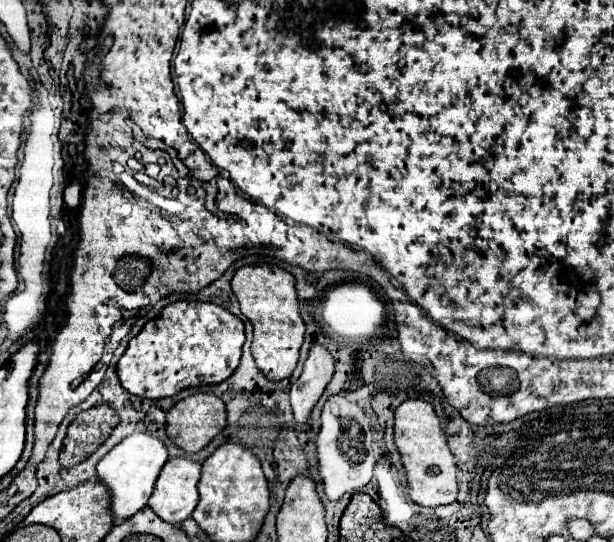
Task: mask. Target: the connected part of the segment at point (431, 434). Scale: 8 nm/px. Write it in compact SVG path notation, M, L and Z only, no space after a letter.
M407 399L395 411L395 445L401 453L409 487L411 499L423 507L439 507L449 505L457 499L459 485L457 485L457 465L455 457L449 451L447 435L441 429L439 417L431 403L423 399Z

